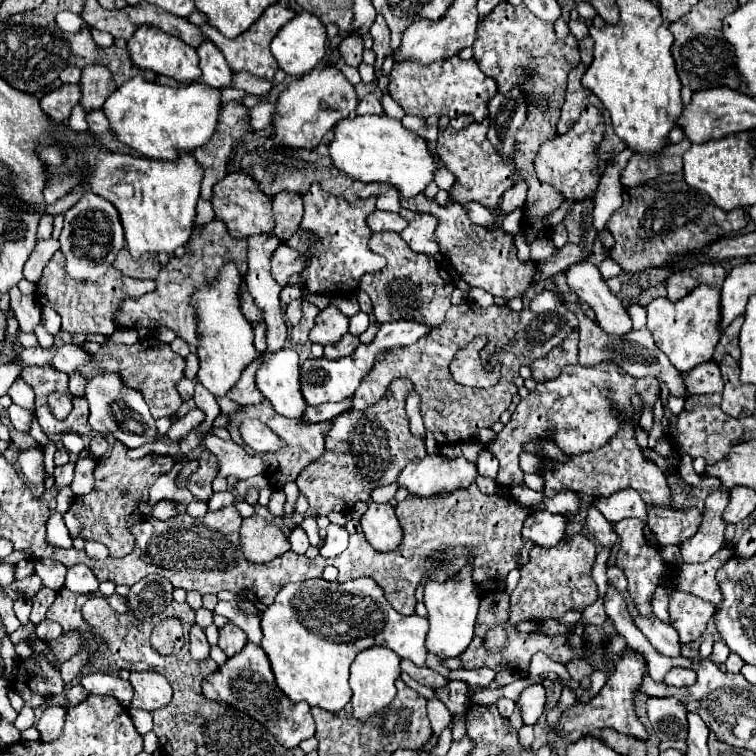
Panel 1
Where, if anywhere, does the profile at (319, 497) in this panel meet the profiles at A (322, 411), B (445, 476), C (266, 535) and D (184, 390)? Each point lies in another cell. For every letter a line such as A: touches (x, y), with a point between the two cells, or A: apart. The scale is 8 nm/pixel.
A: touches (340, 413)
B: touches (409, 462)
C: apart
D: apart

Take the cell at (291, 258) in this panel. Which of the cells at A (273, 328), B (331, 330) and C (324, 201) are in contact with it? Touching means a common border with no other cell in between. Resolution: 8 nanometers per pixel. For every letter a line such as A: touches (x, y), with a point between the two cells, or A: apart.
A: touches (270, 268)
B: apart
C: touches (300, 254)

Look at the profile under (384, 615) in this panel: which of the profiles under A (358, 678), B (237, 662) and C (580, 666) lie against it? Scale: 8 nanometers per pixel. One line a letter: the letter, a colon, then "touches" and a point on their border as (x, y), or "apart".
A: touches (363, 650)
B: touches (275, 682)
C: apart

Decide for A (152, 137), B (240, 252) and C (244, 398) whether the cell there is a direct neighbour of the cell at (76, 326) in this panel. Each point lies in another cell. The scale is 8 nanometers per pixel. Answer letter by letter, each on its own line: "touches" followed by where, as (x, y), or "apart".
A: apart
B: touches (130, 297)
C: apart

